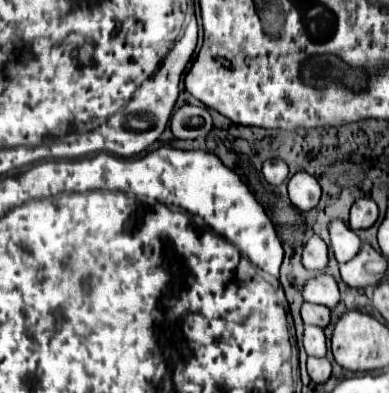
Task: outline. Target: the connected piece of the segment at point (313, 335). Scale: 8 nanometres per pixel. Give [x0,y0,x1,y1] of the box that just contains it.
[304,326,326,358]

